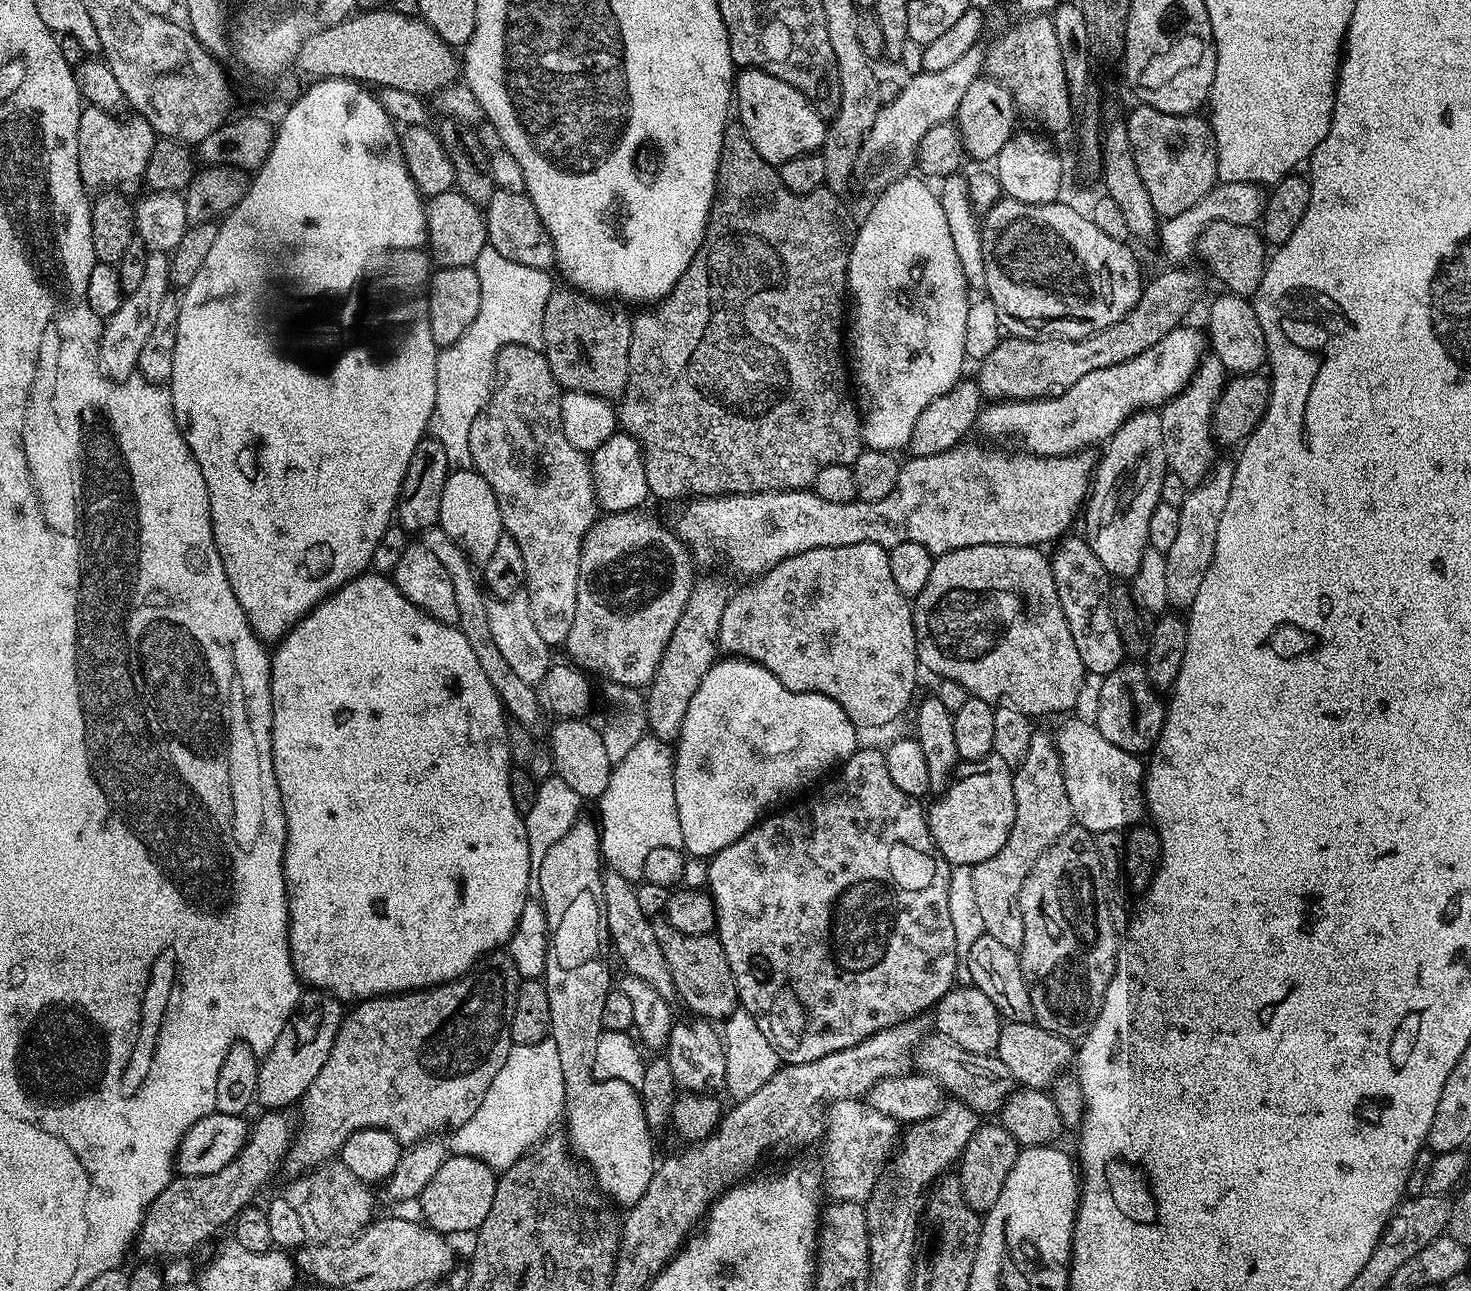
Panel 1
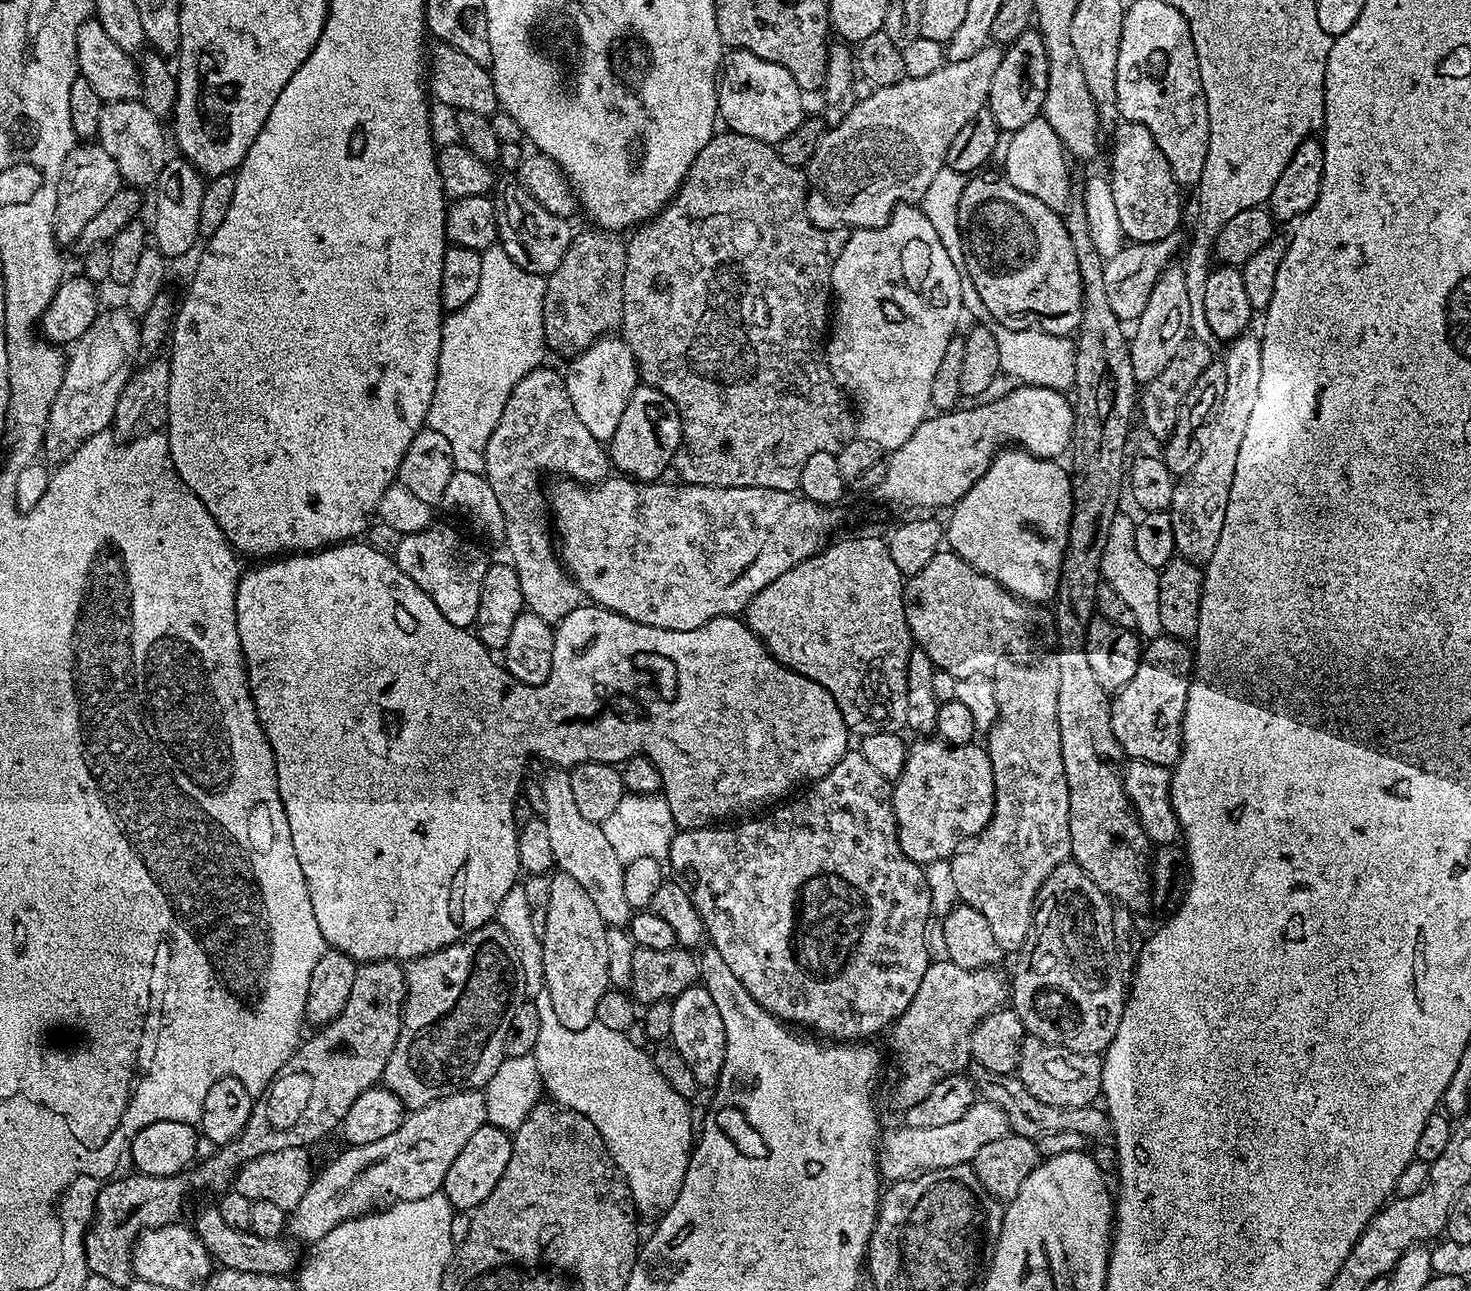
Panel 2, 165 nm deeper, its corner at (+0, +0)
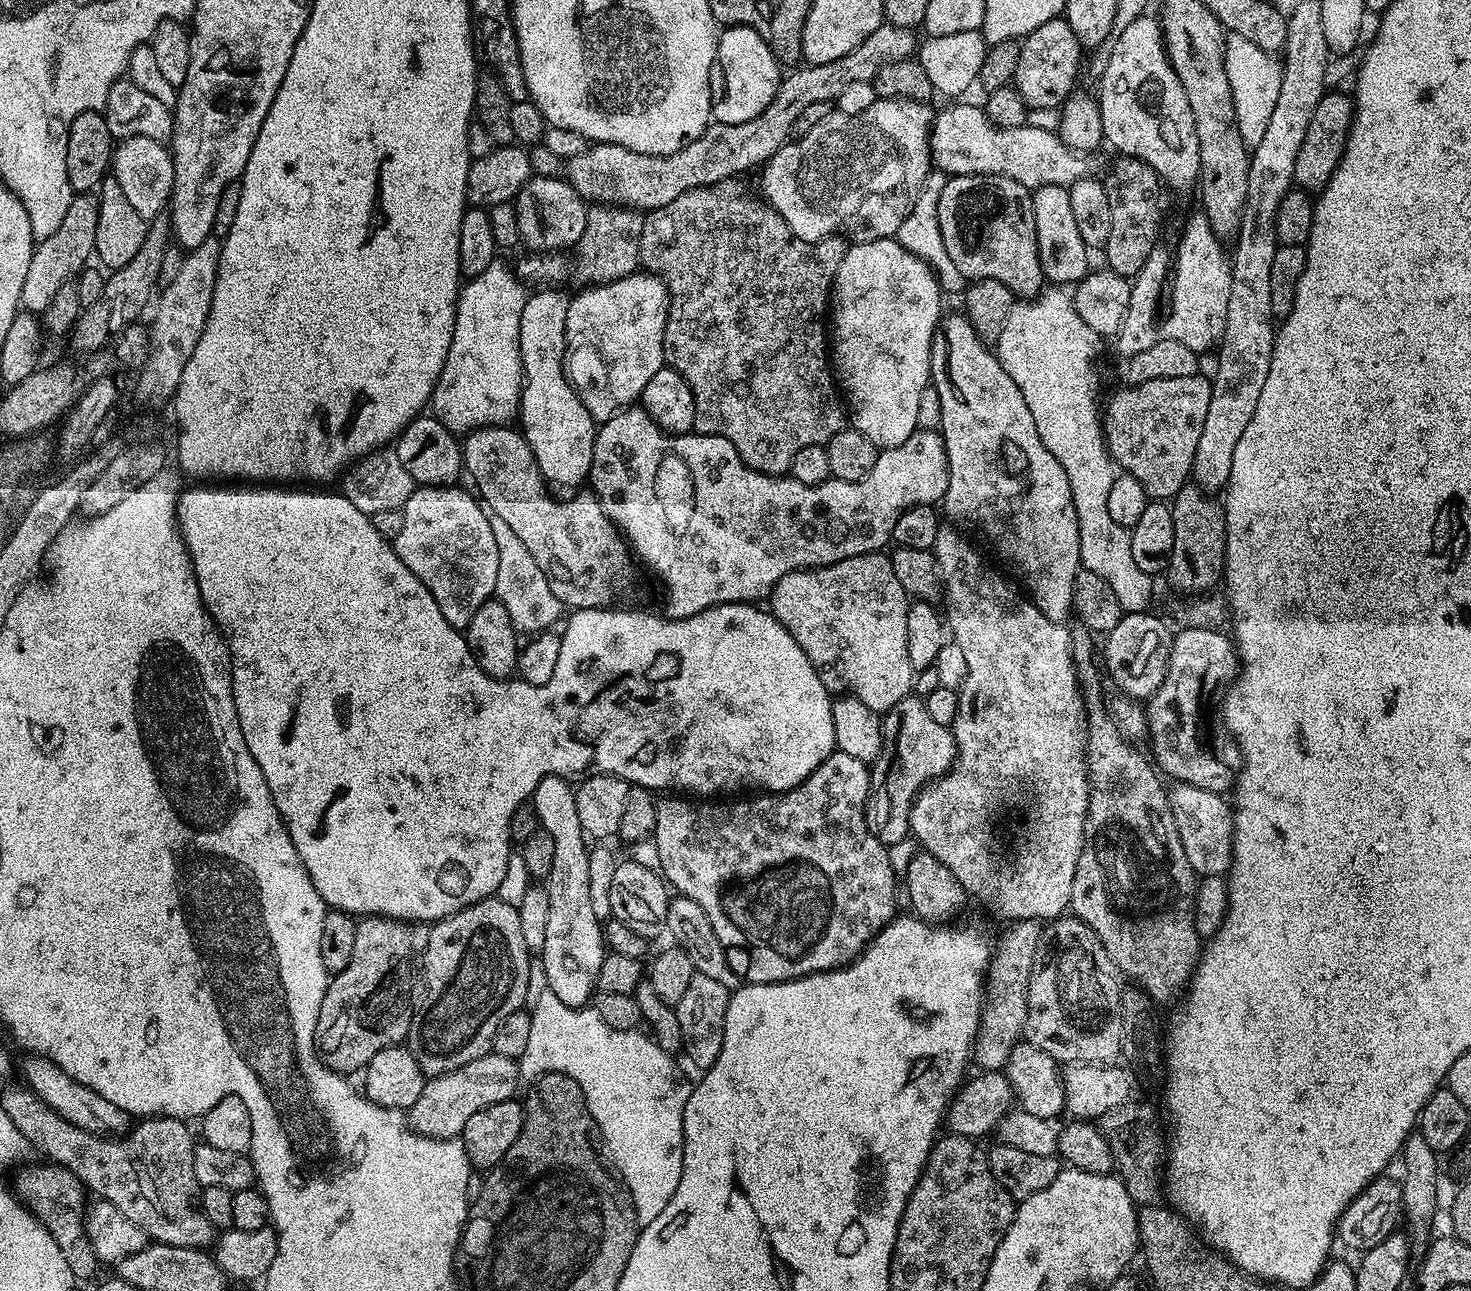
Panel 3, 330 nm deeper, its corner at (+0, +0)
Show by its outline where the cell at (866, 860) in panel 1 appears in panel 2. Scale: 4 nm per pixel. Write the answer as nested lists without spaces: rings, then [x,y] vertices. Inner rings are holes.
[[[849,750],[838,762],[838,766],[830,770],[830,774],[815,781],[808,790],[808,796],[801,800],[789,799],[764,814],[769,816],[745,819],[737,823],[740,824],[737,828],[709,826],[677,831],[672,837],[667,863],[673,864],[680,872],[693,872],[696,875],[696,885],[691,885],[690,891],[692,899],[696,901],[696,909],[704,919],[707,939],[711,947],[722,954],[722,959],[726,961],[726,966],[730,966],[734,978],[738,978],[738,982],[742,982],[742,986],[750,990],[750,996],[760,1006],[789,1026],[813,1028],[817,1037],[827,1038],[832,1042],[858,1042],[863,1038],[872,1038],[868,1036],[882,1031],[884,1027],[885,1031],[895,1024],[896,1019],[910,1006],[910,1002],[914,1002],[918,986],[922,986],[922,977],[926,975],[930,963],[928,919],[933,919],[934,916],[931,891],[928,889],[925,869],[912,861],[900,845],[889,781],[884,780],[878,770],[872,769],[870,762],[862,758],[859,750]]]

